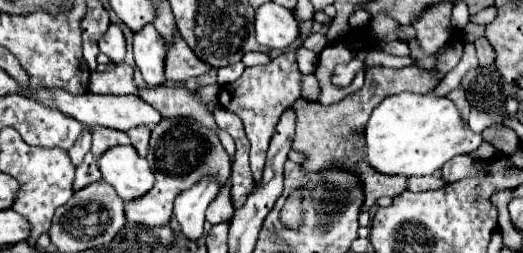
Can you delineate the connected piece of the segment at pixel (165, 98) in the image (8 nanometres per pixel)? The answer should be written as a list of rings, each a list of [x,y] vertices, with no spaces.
[[[163,85],[163,89],[139,89],[141,99],[147,99],[149,105],[153,105],[163,117],[193,117],[195,121],[203,123],[205,127],[217,131],[225,151],[233,155],[233,139],[219,129],[214,116],[207,111],[207,103],[217,103],[219,85],[201,87],[197,91],[189,91],[187,87],[175,87],[175,85]]]

